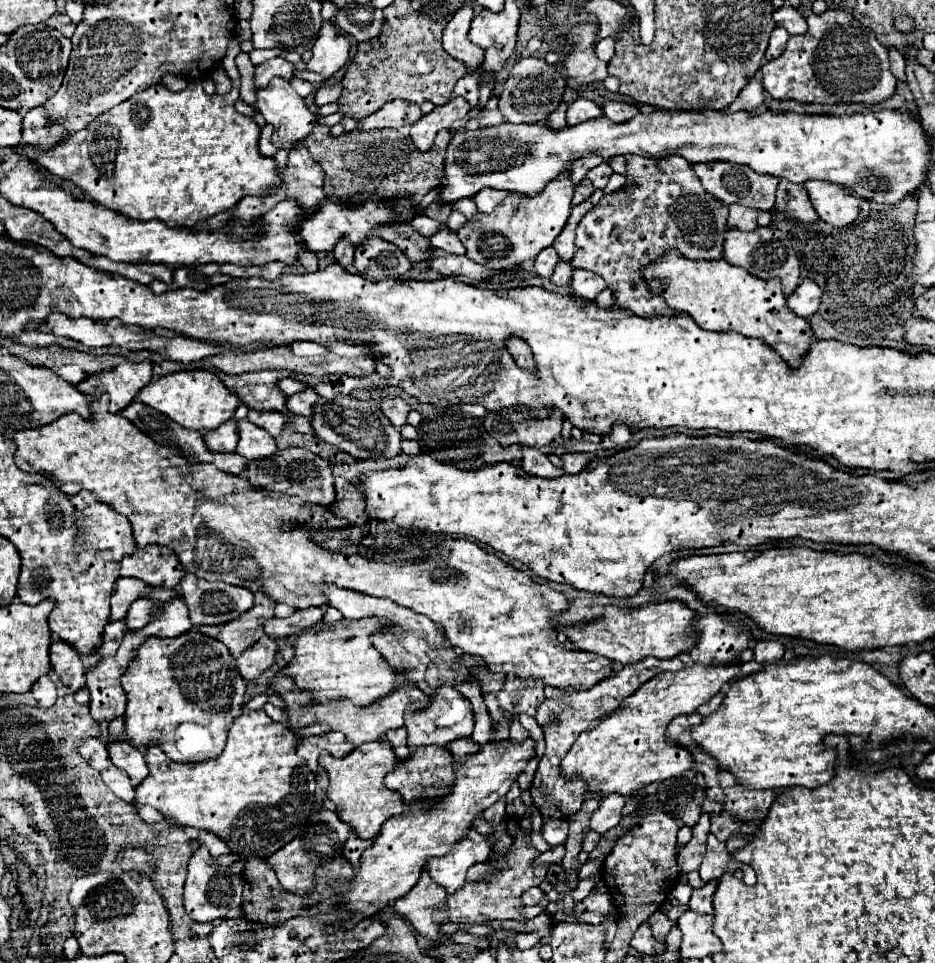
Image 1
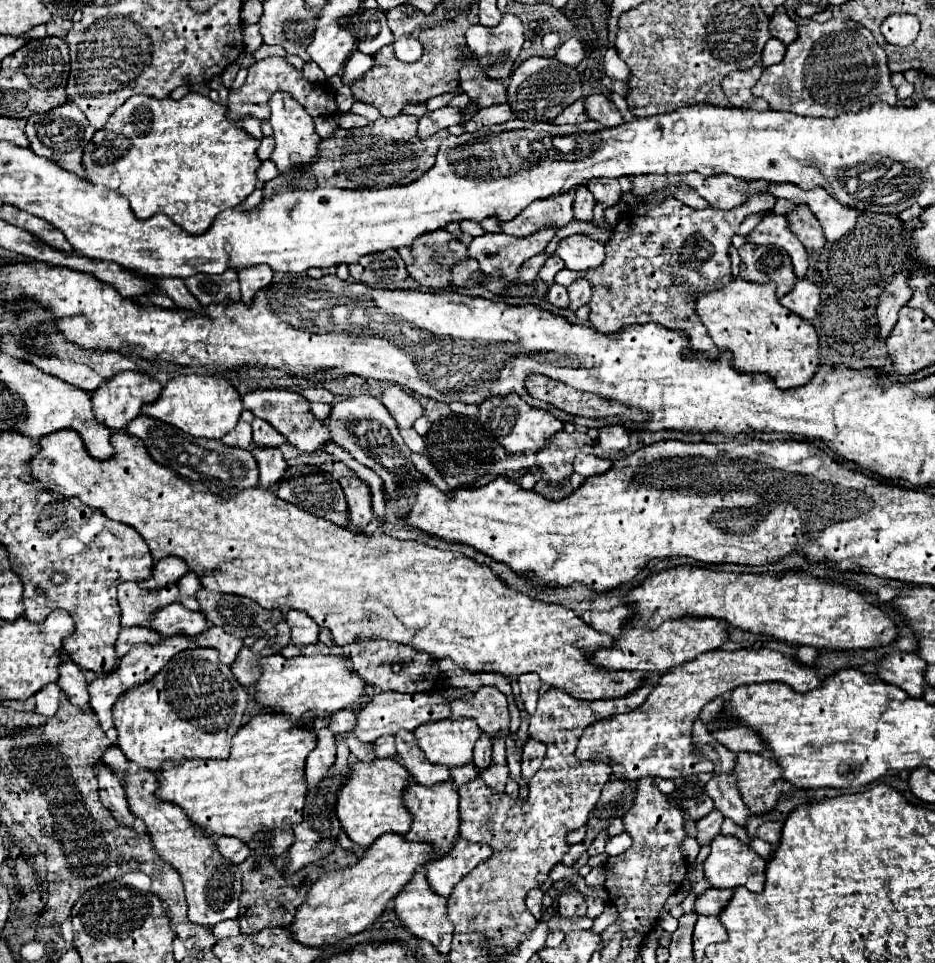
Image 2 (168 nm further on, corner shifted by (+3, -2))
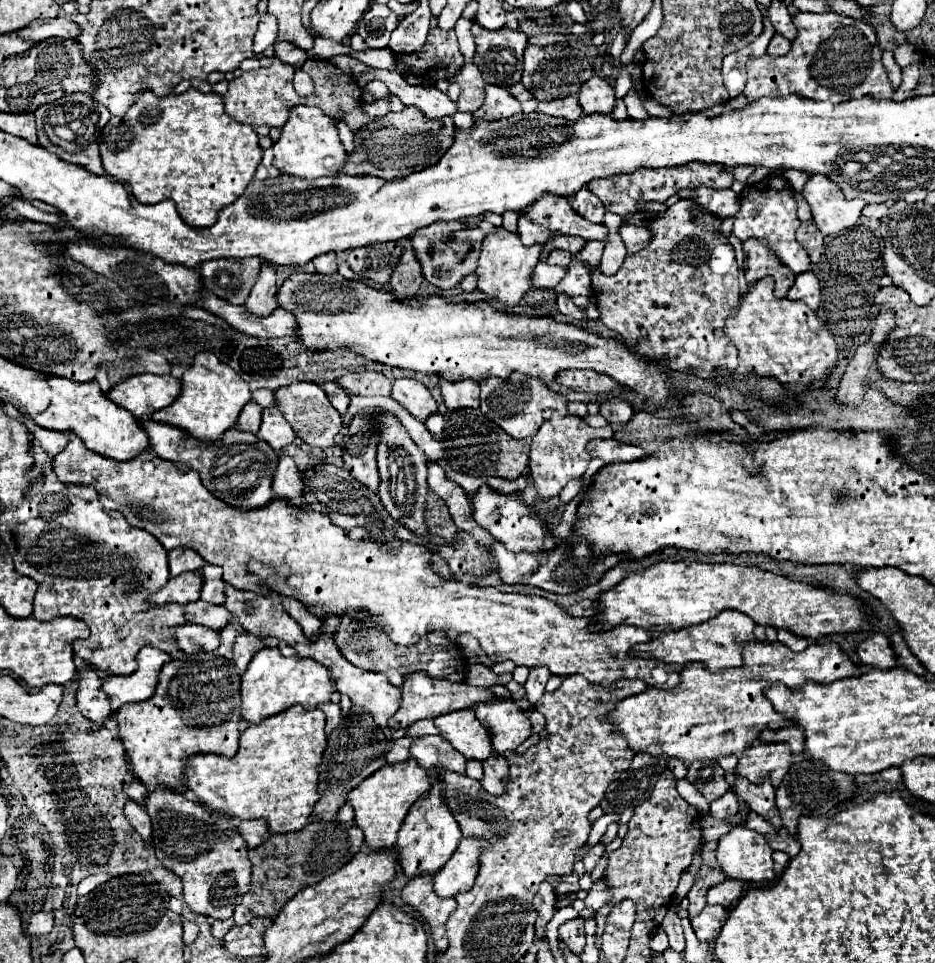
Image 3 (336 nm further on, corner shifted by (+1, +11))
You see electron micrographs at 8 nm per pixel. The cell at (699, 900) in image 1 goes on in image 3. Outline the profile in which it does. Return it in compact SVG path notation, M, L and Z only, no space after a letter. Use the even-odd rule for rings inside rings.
M727 878L725 882L713 886L713 888L707 892L707 902L709 902L709 904L719 904L719 906L727 908L727 906L731 906L737 898L741 898L741 894L743 894L743 882Z

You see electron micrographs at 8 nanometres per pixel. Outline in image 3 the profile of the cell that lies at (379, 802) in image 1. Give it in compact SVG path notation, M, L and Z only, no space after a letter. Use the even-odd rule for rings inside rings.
M413 758L397 764L387 764L369 778L365 778L357 788L353 788L347 794L347 800L351 802L355 810L355 824L363 830L365 844L371 850L387 850L395 846L397 832L409 812L409 808L419 800L429 794L431 788L431 778L427 770L419 766Z

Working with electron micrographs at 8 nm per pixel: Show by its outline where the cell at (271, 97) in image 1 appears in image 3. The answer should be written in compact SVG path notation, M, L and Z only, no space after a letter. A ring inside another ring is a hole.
M297 106L291 110L289 122L283 126L283 134L277 144L273 144L275 160L273 166L283 174L293 174L299 178L319 178L335 176L345 166L347 152L337 134L337 122L325 116L319 108Z

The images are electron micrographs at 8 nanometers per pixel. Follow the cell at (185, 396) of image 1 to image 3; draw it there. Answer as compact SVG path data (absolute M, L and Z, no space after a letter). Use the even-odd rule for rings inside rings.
M203 352L195 358L193 366L183 374L181 384L183 384L183 388L181 388L179 398L171 406L167 406L159 412L153 412L149 416L149 420L185 430L193 438L207 442L207 444L223 438L223 434L235 426L237 416L243 410L243 406L251 400L247 382L243 382L231 366L219 362L217 356L211 352Z

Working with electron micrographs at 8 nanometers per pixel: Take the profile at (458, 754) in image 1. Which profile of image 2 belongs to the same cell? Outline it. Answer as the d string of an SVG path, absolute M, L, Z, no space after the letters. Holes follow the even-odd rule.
M467 763L465 767L451 767L449 769L451 771L451 779L455 781L455 785L463 785L463 783L467 783L469 779L475 779L477 775L479 775L479 769L475 769L473 767L473 763Z

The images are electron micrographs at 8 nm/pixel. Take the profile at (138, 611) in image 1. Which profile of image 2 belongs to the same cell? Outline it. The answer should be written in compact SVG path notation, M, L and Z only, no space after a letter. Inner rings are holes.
M171 603L161 607L157 613L153 613L153 619L151 619L151 629L163 637L169 637L169 635L195 637L207 627L209 623L199 611L189 611L181 603Z

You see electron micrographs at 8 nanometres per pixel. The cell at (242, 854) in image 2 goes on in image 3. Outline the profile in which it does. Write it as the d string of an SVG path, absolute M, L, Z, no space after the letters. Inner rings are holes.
M245 820L239 824L239 830L241 830L243 838L247 840L249 848L257 848L259 844L267 842L267 838L271 836L271 832L267 828L267 820Z

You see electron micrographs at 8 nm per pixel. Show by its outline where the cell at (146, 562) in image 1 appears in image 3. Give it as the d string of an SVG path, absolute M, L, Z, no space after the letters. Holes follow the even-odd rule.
M175 548L169 552L169 570L171 576L179 576L183 572L195 572L205 566L205 560L189 548Z

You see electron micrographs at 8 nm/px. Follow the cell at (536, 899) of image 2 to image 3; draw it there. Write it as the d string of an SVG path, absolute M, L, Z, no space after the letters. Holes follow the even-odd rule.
M543 882L539 886L539 892L537 892L535 900L533 900L533 906L539 912L539 918L537 918L537 924L535 924L537 940L545 940L545 934L547 934L545 928L547 928L549 920L553 918L553 914L557 912L557 892L549 882Z

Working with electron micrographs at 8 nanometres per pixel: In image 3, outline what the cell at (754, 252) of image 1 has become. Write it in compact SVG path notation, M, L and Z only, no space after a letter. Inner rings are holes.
M751 238L747 242L743 242L743 252L745 252L745 278L747 284L755 284L757 280L771 276L775 280L775 296L777 298L785 298L787 290L793 286L795 282L795 274L791 274L791 270L787 270L787 266L783 266L777 256L767 248L767 244L763 240Z

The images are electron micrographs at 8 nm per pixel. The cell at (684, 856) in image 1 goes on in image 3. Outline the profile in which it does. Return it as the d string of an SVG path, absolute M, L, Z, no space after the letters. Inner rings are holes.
M731 790L727 794L723 794L721 798L717 798L715 802L711 802L711 814L715 818L729 818L729 816L737 814L737 810L739 810L739 800Z

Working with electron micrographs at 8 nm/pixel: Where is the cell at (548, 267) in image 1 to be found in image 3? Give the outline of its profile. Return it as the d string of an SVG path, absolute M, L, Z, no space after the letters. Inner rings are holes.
M553 250L553 252L547 256L547 262L565 268L565 266L571 262L571 258L573 258L573 256L571 256L571 252L567 252L567 250Z

